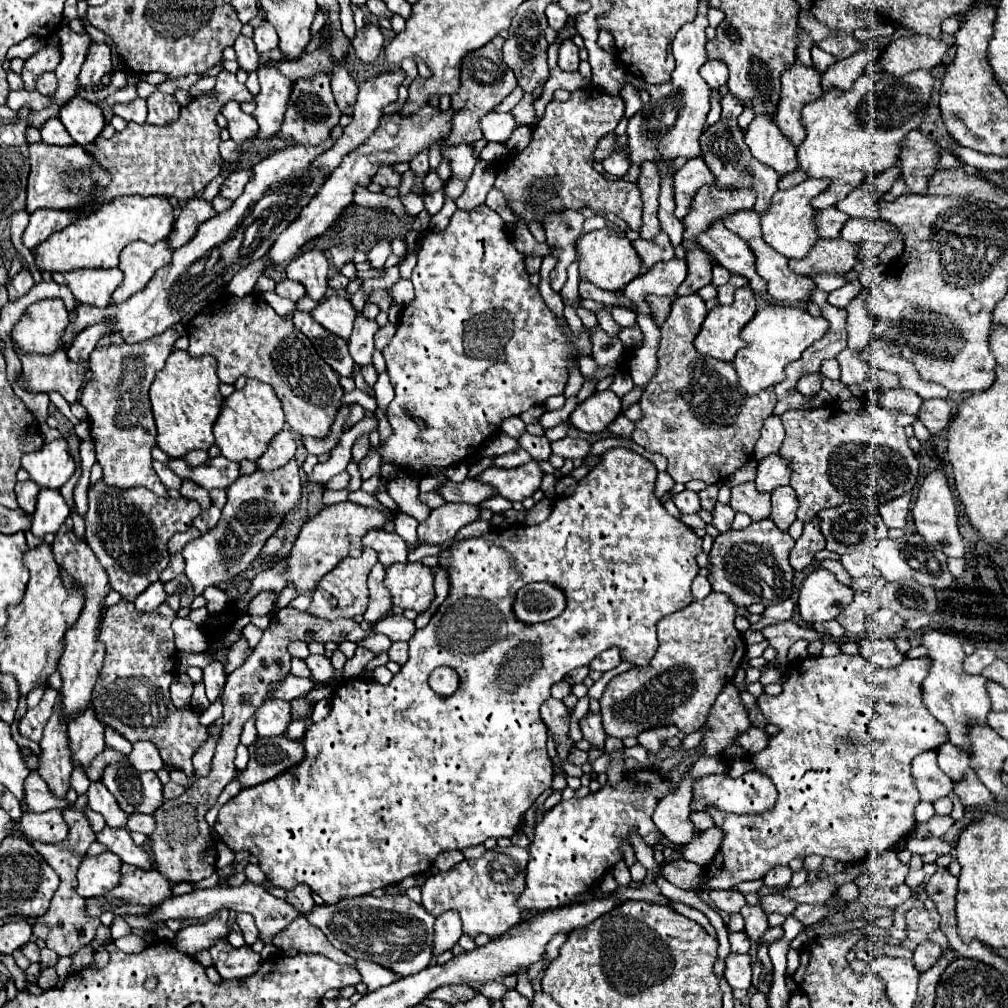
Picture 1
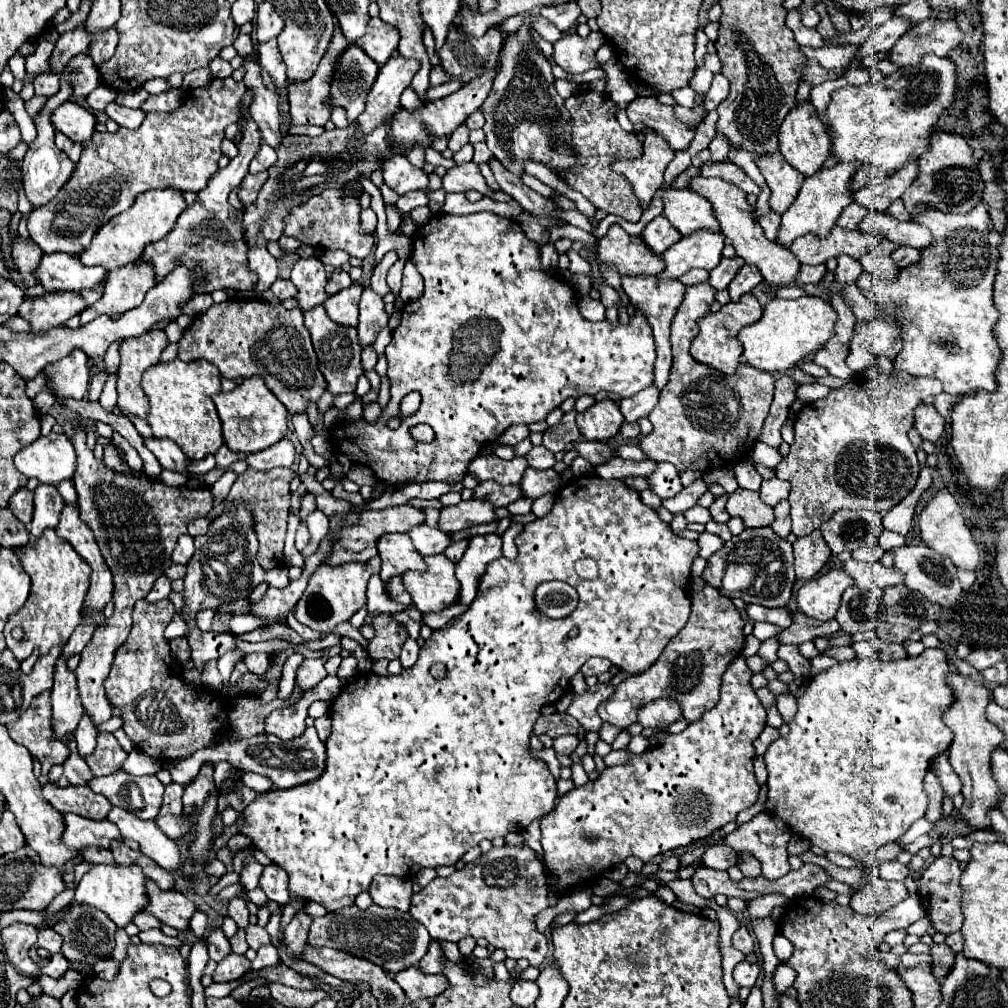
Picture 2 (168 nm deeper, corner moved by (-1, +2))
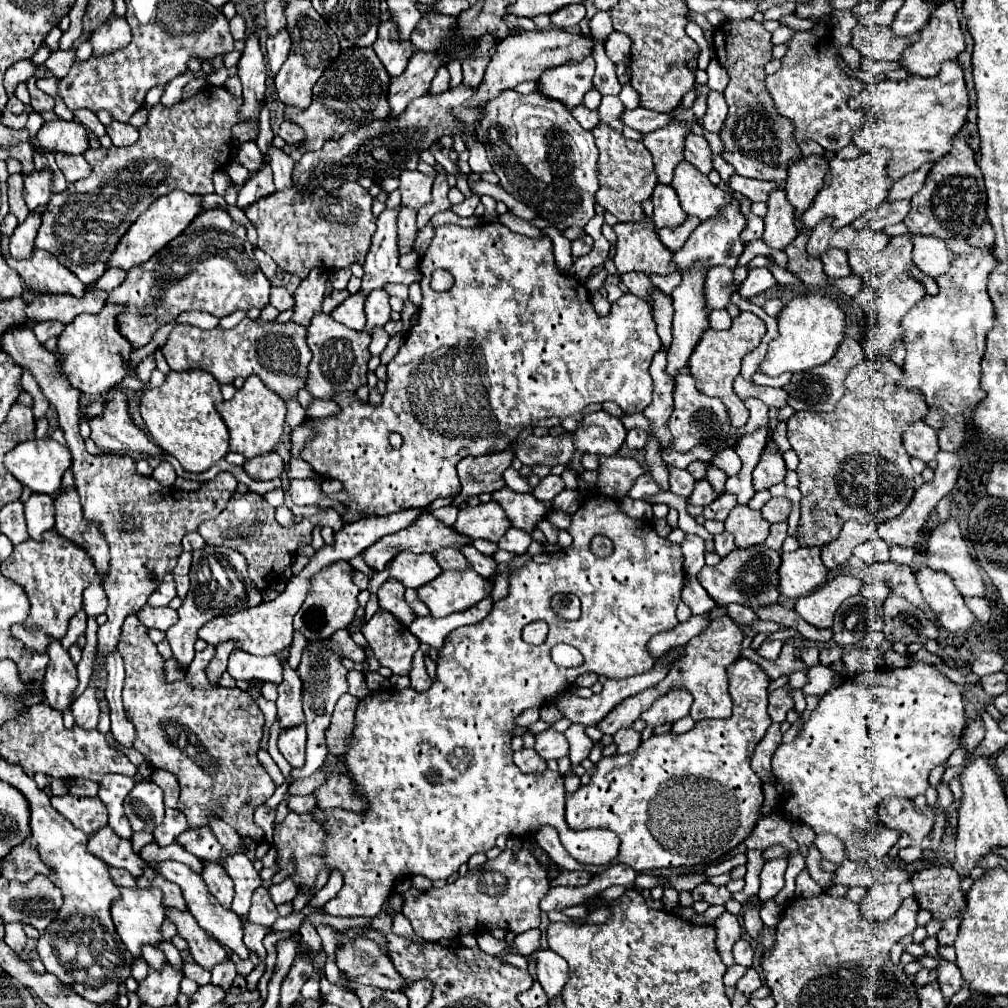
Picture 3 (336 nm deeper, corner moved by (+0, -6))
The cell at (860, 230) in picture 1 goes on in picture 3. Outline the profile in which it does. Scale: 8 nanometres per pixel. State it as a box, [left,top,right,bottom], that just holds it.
[912,235,952,279]

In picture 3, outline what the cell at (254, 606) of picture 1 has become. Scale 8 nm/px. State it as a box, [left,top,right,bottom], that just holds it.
[198,491,344,589]

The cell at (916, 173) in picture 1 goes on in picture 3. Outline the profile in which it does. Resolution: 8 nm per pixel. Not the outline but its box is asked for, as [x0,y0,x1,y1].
[904,139,986,239]

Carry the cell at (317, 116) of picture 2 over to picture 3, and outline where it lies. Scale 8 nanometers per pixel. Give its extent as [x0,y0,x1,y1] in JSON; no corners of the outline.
[278,121,304,143]

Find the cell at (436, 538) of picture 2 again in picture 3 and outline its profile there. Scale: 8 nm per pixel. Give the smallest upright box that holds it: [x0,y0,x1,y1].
[434,549,470,569]

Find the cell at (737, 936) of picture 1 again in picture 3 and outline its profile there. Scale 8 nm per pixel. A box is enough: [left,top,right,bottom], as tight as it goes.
[734,939,754,967]

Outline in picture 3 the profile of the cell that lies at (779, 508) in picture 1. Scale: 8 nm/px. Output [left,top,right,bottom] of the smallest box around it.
[766,521,788,549]

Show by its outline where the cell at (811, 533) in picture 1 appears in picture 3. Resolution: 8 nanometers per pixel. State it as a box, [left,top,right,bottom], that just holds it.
[778,547,828,599]

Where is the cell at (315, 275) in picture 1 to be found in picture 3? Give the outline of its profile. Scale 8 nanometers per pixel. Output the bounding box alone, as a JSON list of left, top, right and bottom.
[292,269,328,325]

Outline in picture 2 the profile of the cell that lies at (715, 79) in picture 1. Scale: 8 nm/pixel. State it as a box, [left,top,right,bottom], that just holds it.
[703,75,729,111]

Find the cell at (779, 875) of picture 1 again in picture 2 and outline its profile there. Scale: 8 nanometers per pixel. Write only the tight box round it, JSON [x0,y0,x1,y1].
[725,811,791,879]

